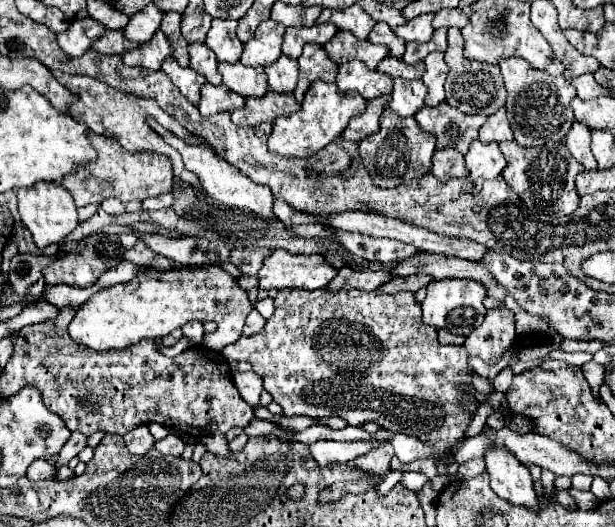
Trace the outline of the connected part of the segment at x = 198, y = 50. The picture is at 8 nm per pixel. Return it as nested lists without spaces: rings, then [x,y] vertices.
[[[192,43],[188,47],[188,51],[190,51],[190,67],[196,69],[198,73],[202,73],[208,83],[222,85],[222,77],[216,69],[218,61],[216,61],[214,53],[204,43]]]

